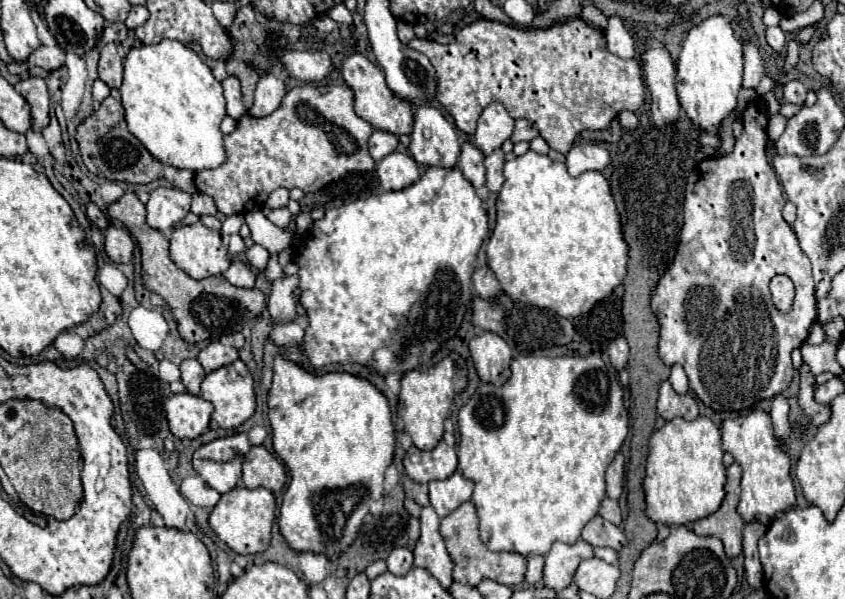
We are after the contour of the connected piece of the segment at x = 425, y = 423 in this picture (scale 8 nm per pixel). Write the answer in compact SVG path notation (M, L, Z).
M449 353L435 367L427 371L407 371L401 377L401 393L399 393L399 415L405 423L405 431L411 435L415 447L433 449L443 437L443 423L449 415L449 407L455 395L463 393L469 385L467 379L467 363L461 355Z

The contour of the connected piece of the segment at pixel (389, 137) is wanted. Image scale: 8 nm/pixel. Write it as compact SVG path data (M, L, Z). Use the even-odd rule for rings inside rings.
M377 129L377 131L373 131L373 135L369 139L369 153L375 161L379 161L385 155L393 153L397 149L397 145L399 145L399 139L393 133Z

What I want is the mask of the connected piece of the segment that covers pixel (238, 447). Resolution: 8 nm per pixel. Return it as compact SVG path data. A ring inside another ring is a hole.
M247 433L215 439L193 453L193 469L209 487L227 493L241 479L241 463L249 449Z

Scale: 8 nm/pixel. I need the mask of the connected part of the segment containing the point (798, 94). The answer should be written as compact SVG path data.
M787 81L785 83L785 103L795 103L795 105L803 105L805 103L805 95L807 95L807 89L801 81Z

